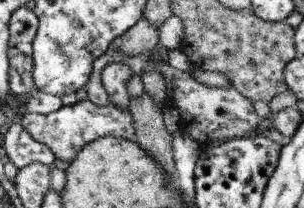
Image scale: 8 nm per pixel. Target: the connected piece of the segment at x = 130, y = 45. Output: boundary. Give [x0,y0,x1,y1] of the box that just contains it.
[109,17,158,57]

